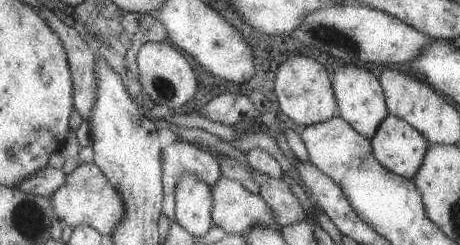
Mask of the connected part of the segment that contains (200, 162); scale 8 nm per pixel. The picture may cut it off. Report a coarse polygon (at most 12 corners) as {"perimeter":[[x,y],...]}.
{"perimeter":[[196,144],[164,149],[164,215],[176,222],[176,186],[190,172],[211,186],[222,163]]}

